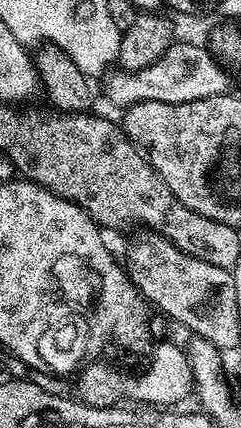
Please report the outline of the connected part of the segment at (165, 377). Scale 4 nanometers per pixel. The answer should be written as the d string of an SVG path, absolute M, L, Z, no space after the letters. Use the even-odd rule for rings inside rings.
M162 344L143 372L125 372L114 364L90 364L77 373L77 399L93 408L117 408L127 402L138 406L178 406L195 391L191 357L174 344Z

